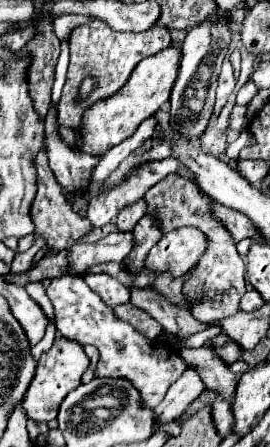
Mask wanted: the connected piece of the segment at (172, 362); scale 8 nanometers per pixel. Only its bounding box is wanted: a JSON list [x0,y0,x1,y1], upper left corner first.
[47,275,187,407]

